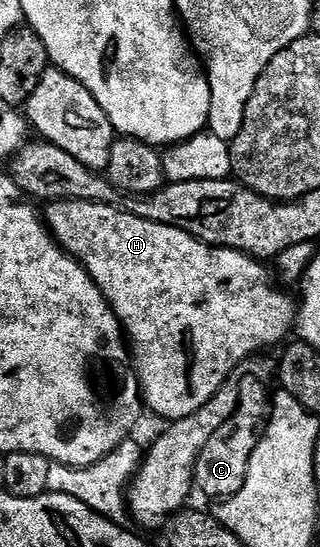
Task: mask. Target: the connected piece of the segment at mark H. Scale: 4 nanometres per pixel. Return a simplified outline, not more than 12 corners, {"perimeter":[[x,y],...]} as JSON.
{"perimeter":[[121,207],[43,220],[127,338],[141,399],[195,415],[298,302],[234,249]]}

